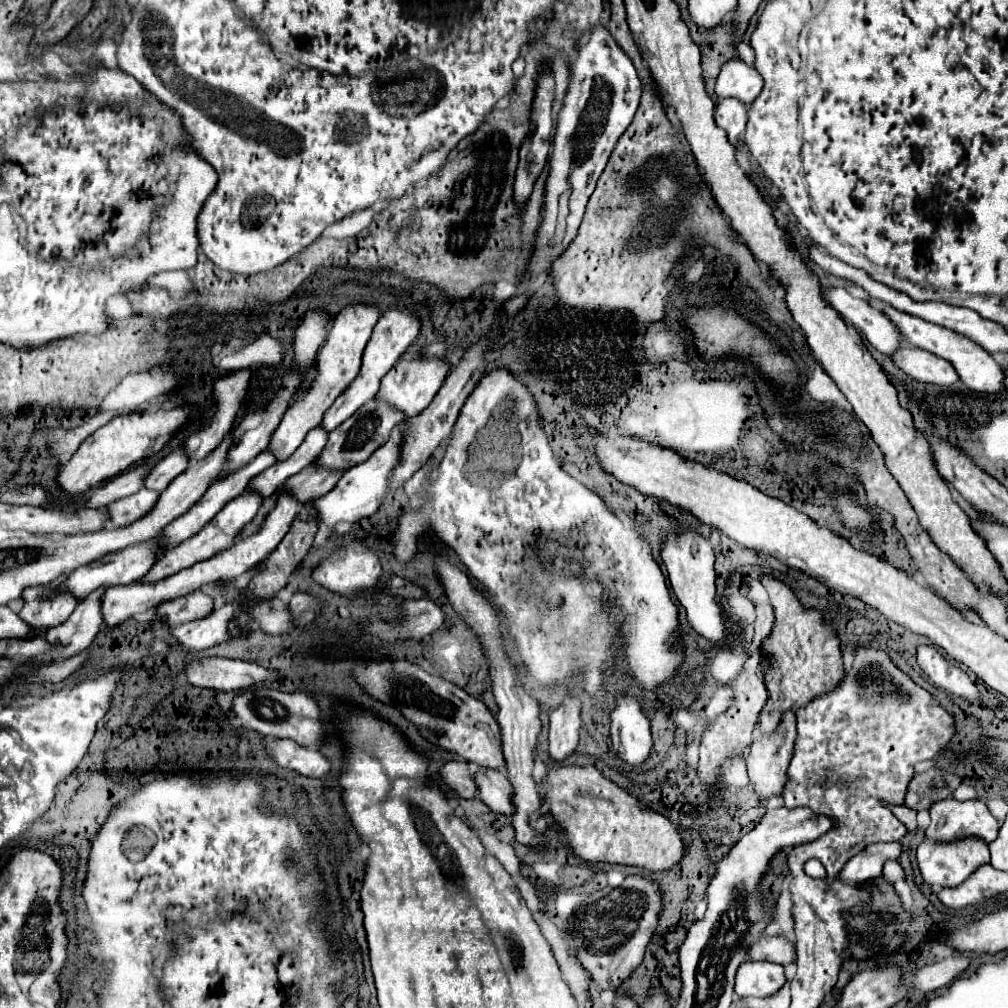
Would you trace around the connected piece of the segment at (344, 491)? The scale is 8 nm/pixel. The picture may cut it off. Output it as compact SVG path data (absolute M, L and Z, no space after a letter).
M407 419L393 429L391 439L387 441L387 445L381 445L367 461L351 467L351 471L347 471L329 493L325 493L323 497L317 497L315 501L311 501L313 509L317 511L319 525L327 525L333 531L335 525L341 523L341 521L357 523L359 519L369 517L379 509L379 505L383 503L383 497L387 493L387 483L389 483L391 469L395 467L395 463L399 459L399 439L401 439L401 431L403 431L405 423L407 423Z

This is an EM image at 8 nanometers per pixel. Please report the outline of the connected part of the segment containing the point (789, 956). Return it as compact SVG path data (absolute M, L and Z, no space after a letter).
M761 937L759 941L755 941L755 945L751 945L747 957L751 961L773 961L779 965L791 965L795 961L795 947L793 943L783 937Z

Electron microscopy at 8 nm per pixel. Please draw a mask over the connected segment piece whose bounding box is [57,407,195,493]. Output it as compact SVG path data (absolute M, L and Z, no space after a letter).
M173 407L169 411L131 411L113 417L107 425L103 425L91 437L87 437L77 449L77 453L65 465L61 465L57 477L59 485L69 493L85 493L87 489L99 485L103 479L109 479L111 475L115 477L139 461L151 459L171 441L175 429L179 429L193 411L195 407Z

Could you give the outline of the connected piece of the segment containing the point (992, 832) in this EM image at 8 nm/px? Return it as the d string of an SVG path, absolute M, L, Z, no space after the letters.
M981 799L937 801L931 809L931 825L925 829L925 837L935 843L949 843L967 837L979 837L985 843L993 843L999 831L999 823L989 813Z

